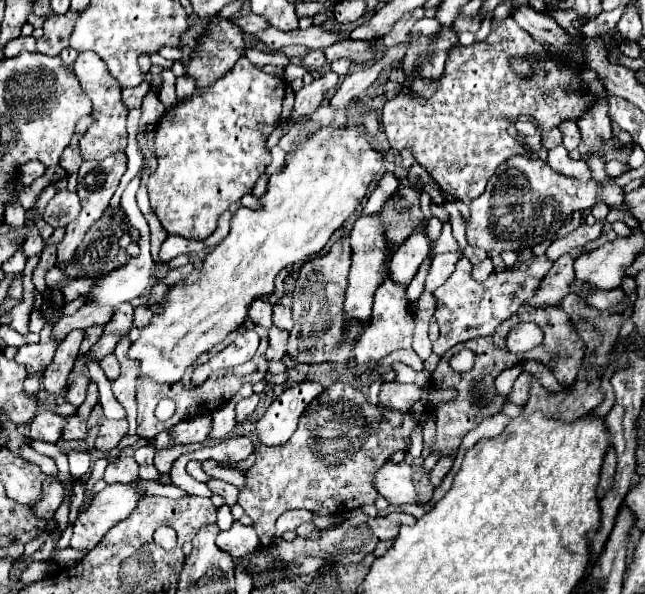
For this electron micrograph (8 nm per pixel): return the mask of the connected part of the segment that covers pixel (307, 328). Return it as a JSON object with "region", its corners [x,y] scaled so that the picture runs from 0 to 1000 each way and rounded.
{"region":[[[530,397],[502,431],[490,438],[478,438],[462,455],[462,471],[456,485],[456,556],[450,556],[447,569],[447,599],[459,609],[490,613],[490,609],[536,609],[543,603],[543,589],[549,572],[571,549],[571,539],[536,539],[533,529],[533,488],[540,475],[546,418],[540,397]]]}

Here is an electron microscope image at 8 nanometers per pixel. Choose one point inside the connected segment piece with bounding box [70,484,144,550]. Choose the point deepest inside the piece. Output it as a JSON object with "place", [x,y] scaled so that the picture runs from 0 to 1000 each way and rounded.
{"place":[180,843]}

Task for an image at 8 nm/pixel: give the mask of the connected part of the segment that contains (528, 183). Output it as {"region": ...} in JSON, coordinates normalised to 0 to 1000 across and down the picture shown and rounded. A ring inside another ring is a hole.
{"region":[[[797,263],[784,269],[760,306],[753,310],[753,323],[744,333],[729,337],[729,367],[722,380],[722,401],[729,414],[750,418],[766,444],[766,458],[784,455],[775,424],[781,421],[809,421],[825,418],[847,401],[853,401],[878,370],[881,360],[893,354],[915,354],[924,340],[940,340],[946,350],[958,350],[967,340],[967,327],[961,313],[930,313],[918,306],[890,306],[884,300],[871,300],[853,286],[840,269],[822,269],[819,263]]]}

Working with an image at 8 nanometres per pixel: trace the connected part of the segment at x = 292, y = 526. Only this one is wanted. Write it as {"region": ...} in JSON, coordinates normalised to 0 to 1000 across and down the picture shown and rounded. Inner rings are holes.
{"region":[[[456,857],[440,862],[428,877],[428,899],[416,919],[408,919],[405,928],[408,931],[416,931],[428,918],[429,909],[436,906],[437,897],[445,892],[459,892],[464,882],[471,879],[481,879],[493,870],[490,865],[471,859],[471,857]]]}

